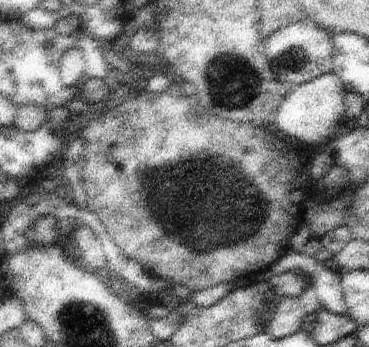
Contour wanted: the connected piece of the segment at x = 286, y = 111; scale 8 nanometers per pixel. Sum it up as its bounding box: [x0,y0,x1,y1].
[274,72,349,146]

